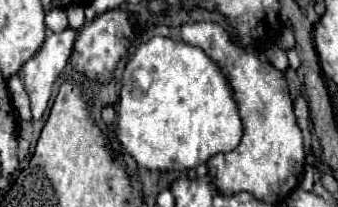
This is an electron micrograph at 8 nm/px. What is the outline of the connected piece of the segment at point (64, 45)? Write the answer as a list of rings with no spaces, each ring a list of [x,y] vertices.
[[[69,26],[57,34],[49,32],[43,46],[23,64],[21,78],[31,100],[33,120],[39,120],[43,116],[51,96],[53,82],[63,72],[77,34],[79,30]]]

